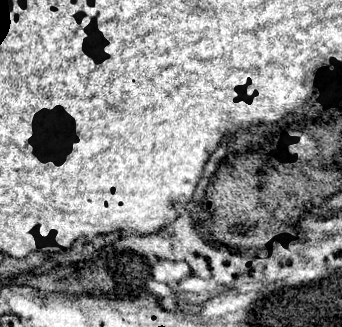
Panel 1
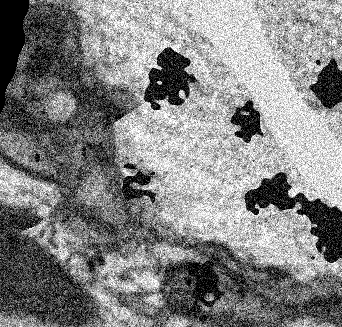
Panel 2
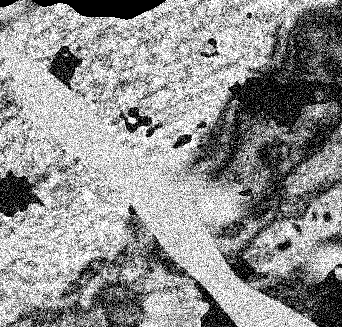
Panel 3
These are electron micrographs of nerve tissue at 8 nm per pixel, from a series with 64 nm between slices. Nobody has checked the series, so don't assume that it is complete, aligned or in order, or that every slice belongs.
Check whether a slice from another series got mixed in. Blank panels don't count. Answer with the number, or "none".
none

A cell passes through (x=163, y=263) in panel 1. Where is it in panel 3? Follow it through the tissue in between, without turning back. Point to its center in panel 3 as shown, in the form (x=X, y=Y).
(x=155, y=304)

